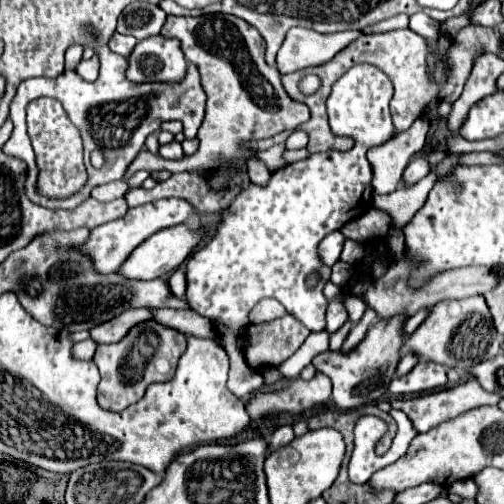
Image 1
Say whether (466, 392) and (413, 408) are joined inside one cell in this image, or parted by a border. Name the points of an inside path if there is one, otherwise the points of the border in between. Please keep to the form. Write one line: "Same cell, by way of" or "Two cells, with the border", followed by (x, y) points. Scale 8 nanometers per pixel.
Same cell, by way of (451, 395)

